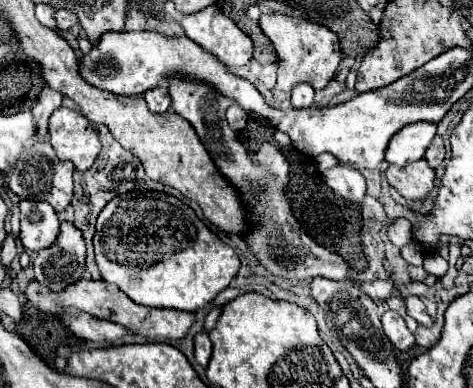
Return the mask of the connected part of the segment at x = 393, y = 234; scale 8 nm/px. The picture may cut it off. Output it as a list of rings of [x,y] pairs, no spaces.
[[[402,217],[392,221],[392,225],[388,227],[388,239],[390,239],[392,245],[402,249],[412,239],[412,223],[402,219]]]

